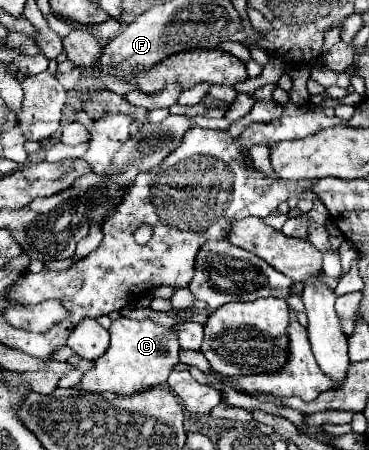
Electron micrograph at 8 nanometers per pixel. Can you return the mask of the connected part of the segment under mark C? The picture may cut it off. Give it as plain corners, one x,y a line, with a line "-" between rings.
118,318
108,328
110,332
110,346
106,354
102,354
98,360
94,360
94,368
88,370
80,382
76,384
78,390
86,392
114,392
120,396
130,396
134,392
150,390
160,384
166,384
170,372
180,362
178,352
178,336
174,334
174,328
164,328
154,324
152,320
130,320
130,318

